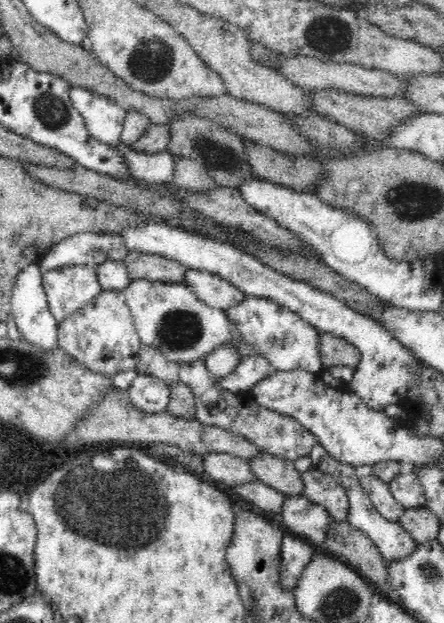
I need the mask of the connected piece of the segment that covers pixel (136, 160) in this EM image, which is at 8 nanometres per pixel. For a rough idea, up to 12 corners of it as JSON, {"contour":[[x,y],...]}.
{"contour":[[118,146],[132,177],[152,185],[173,182],[173,154],[137,153]]}

